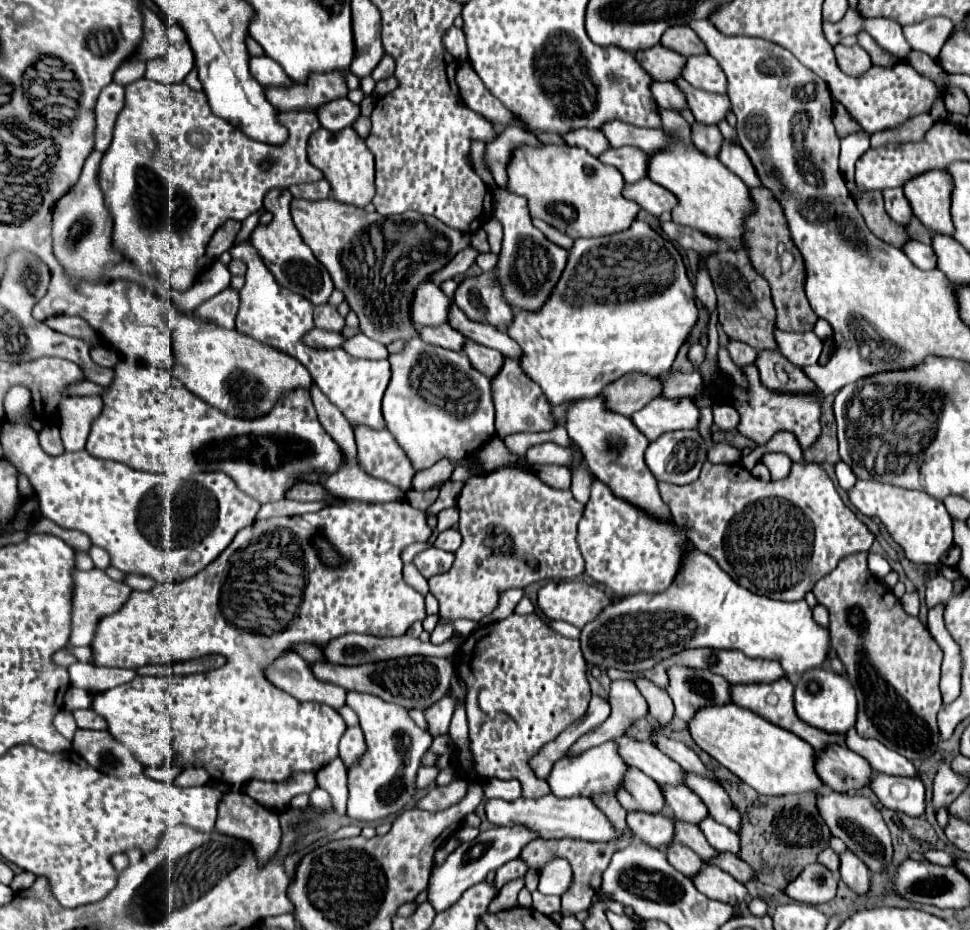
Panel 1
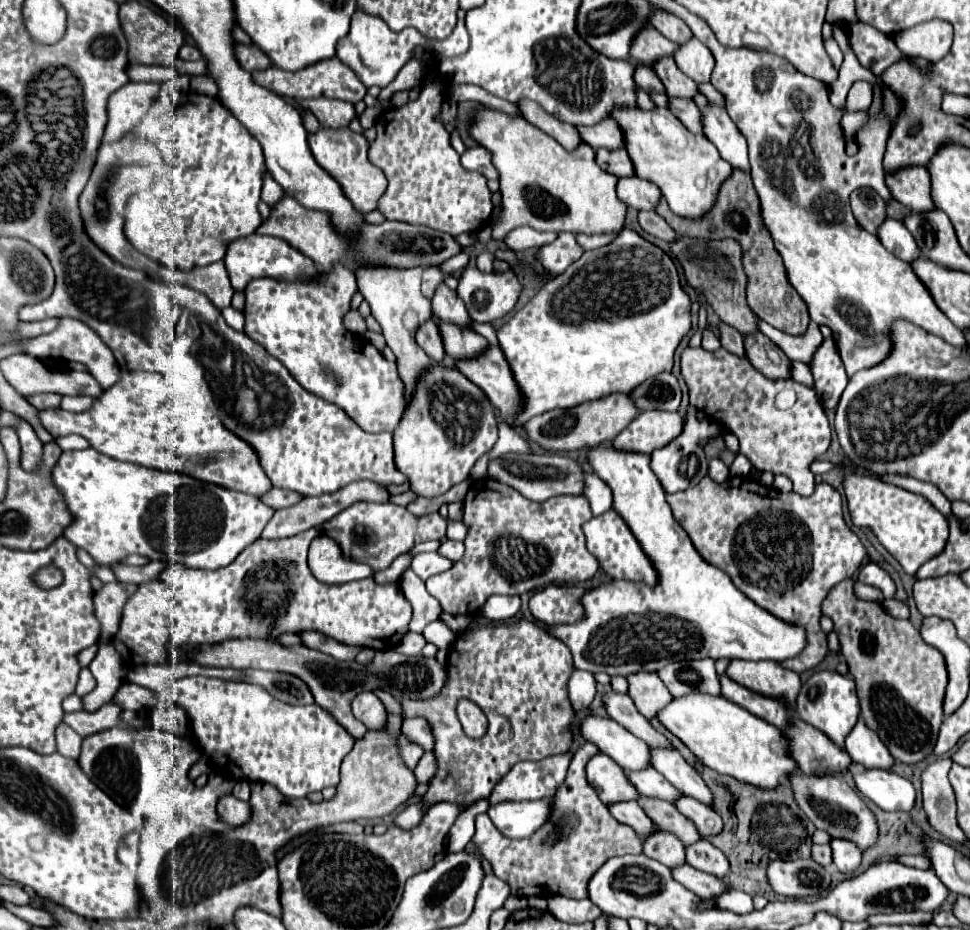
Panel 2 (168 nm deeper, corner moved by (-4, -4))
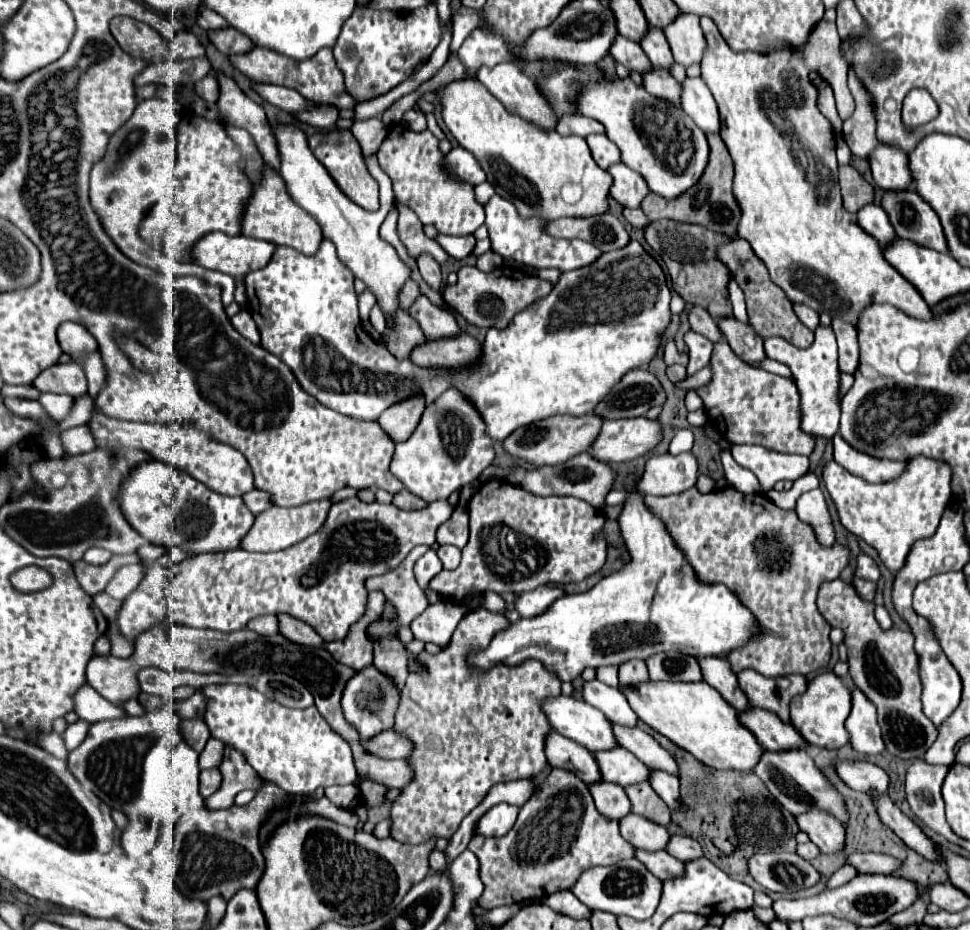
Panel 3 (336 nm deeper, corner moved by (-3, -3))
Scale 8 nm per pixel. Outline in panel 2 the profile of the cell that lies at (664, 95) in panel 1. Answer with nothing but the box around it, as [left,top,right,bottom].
[633,64,665,94]

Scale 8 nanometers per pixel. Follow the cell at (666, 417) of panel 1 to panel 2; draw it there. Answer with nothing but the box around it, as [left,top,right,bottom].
[611,412,681,454]

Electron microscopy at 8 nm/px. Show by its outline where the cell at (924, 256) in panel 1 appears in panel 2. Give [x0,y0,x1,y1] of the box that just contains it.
[877,218,919,262]

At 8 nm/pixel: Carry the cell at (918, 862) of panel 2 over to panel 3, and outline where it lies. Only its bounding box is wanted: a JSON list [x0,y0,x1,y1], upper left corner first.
[848,853,902,873]

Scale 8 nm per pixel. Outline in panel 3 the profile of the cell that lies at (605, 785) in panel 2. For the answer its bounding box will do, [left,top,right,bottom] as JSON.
[546,731,602,785]

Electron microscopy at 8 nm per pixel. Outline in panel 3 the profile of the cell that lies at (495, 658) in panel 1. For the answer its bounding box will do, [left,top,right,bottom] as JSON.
[390,609,560,845]

